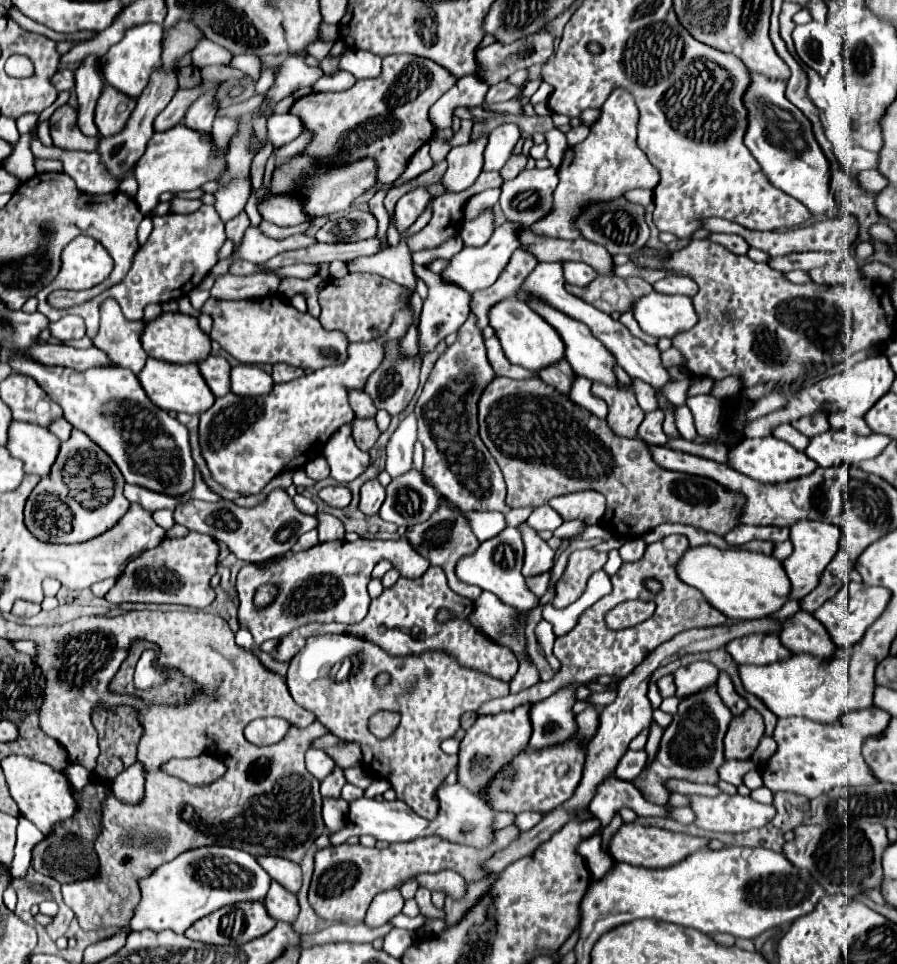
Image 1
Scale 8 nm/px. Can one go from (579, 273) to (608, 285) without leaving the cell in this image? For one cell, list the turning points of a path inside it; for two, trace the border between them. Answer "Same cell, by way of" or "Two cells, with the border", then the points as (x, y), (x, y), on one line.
Two cells, with the border (565, 283), (577, 287), (584, 287), (590, 285), (599, 275)

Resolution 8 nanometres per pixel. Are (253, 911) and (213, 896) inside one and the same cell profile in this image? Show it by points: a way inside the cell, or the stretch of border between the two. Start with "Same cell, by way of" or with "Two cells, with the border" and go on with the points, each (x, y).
Two cells, with the border (185, 934), (186, 930), (194, 922), (224, 906), (231, 906), (240, 902), (263, 902)

